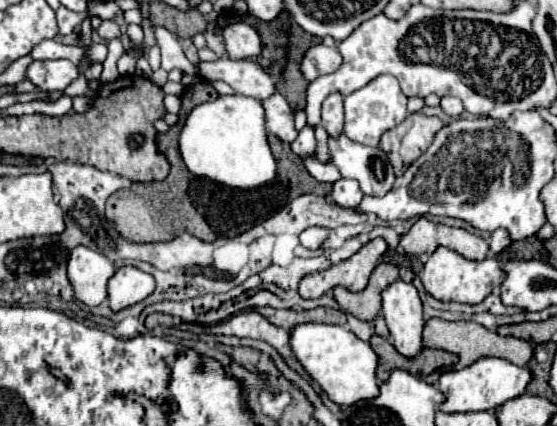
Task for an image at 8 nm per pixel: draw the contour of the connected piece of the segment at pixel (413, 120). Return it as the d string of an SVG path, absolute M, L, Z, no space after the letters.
M423 112L409 114L399 126L387 130L379 148L387 152L395 168L395 176L401 176L433 142L435 134L443 128L437 116L425 116Z

